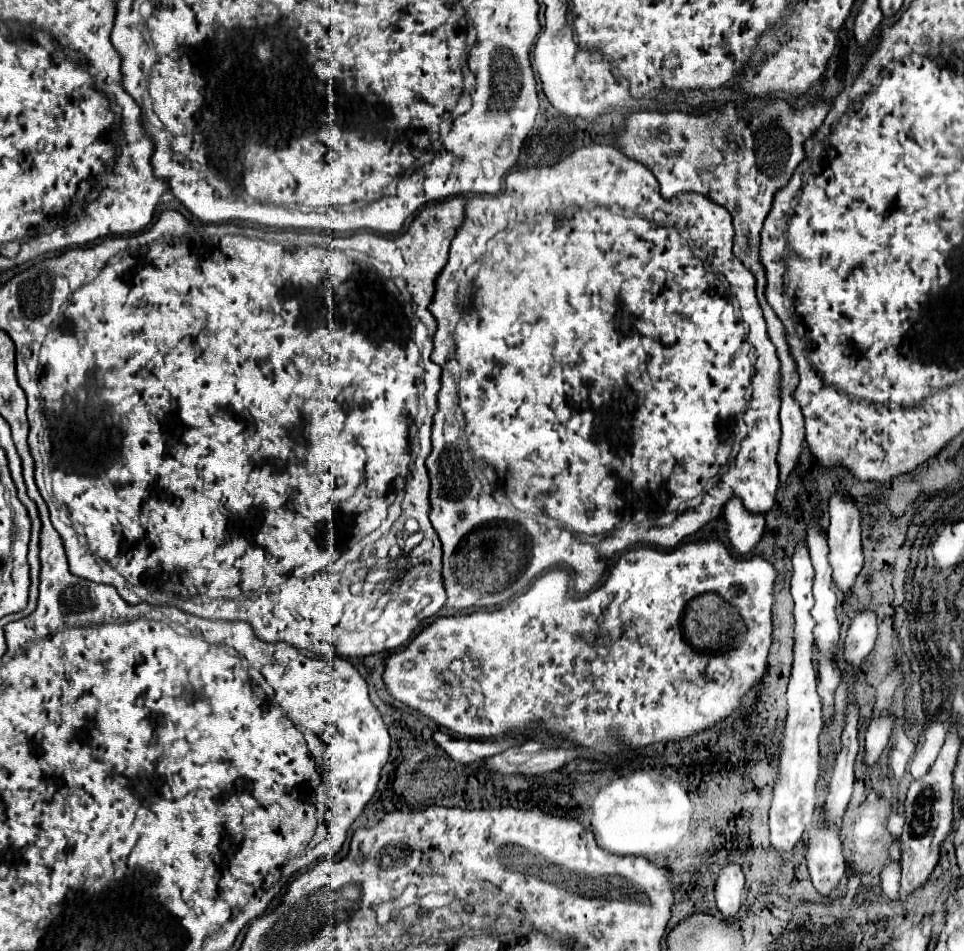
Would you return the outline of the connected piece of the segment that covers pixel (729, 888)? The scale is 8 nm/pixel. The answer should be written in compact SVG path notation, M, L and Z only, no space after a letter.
M726 864L716 878L716 906L726 918L734 918L742 904L744 874L738 864Z

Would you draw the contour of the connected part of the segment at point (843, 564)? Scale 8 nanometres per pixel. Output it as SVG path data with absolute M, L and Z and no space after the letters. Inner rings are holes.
M832 496L830 498L830 526L828 526L828 560L834 570L832 580L838 586L838 590L844 594L842 606L848 604L848 592L852 592L852 586L856 584L856 578L864 566L864 556L862 556L862 544L860 544L860 512L856 506L842 496Z

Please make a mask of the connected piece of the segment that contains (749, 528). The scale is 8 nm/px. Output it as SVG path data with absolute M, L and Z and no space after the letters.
M732 498L724 506L724 518L728 524L728 540L734 548L734 552L738 556L750 554L762 538L764 516L762 514L750 514L738 498L736 500Z

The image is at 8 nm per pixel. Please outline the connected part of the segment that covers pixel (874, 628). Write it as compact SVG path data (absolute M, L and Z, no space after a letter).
M860 610L850 628L844 642L844 658L850 666L858 666L874 648L878 638L878 620L872 610Z

